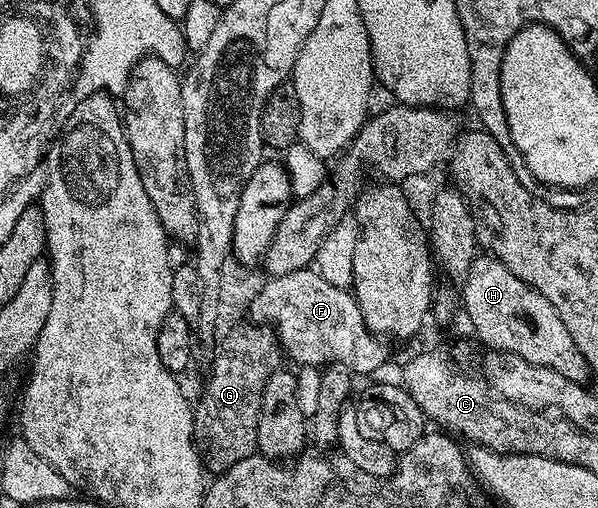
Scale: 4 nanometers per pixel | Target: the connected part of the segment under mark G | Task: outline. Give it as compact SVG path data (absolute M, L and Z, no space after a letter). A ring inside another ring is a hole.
M265 324L248 325L231 331L218 344L205 391L193 406L193 441L197 443L202 466L213 476L257 450L263 388L269 377L283 366L281 343L272 329Z

